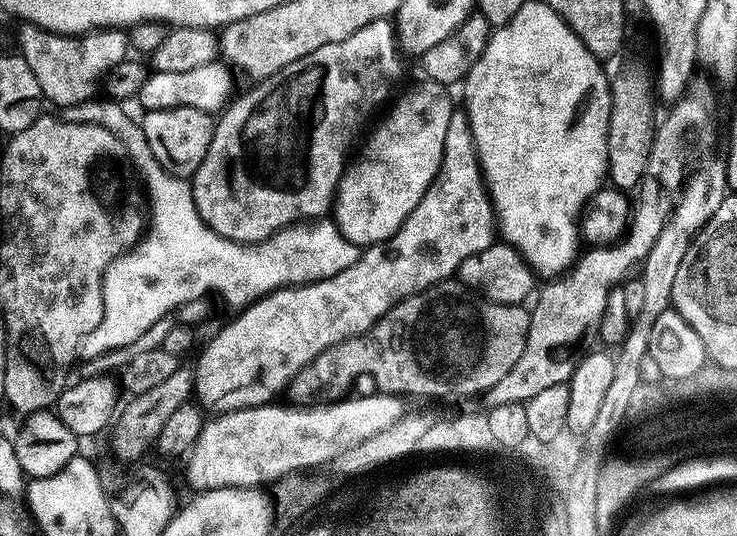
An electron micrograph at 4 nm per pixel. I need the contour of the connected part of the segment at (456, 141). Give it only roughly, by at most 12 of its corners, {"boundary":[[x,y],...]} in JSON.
{"boundary":[[468,114],[389,240],[280,288],[194,363],[201,409],[267,405],[494,242]]}

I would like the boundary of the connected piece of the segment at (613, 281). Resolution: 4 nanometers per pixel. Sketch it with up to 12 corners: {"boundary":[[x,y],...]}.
{"boundary":[[648,218],[535,297],[526,346],[486,392],[524,404],[567,384],[612,289],[650,254]]}

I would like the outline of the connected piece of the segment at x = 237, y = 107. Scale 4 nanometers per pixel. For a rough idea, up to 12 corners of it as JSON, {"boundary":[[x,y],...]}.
{"boundary":[[391,19],[282,66],[190,177],[219,236],[329,215],[400,76]]}

